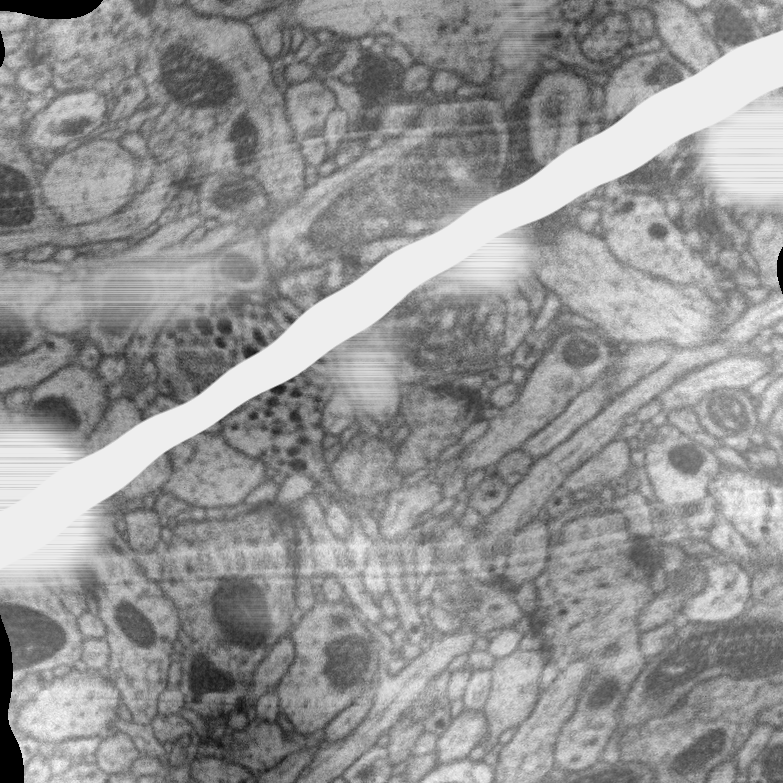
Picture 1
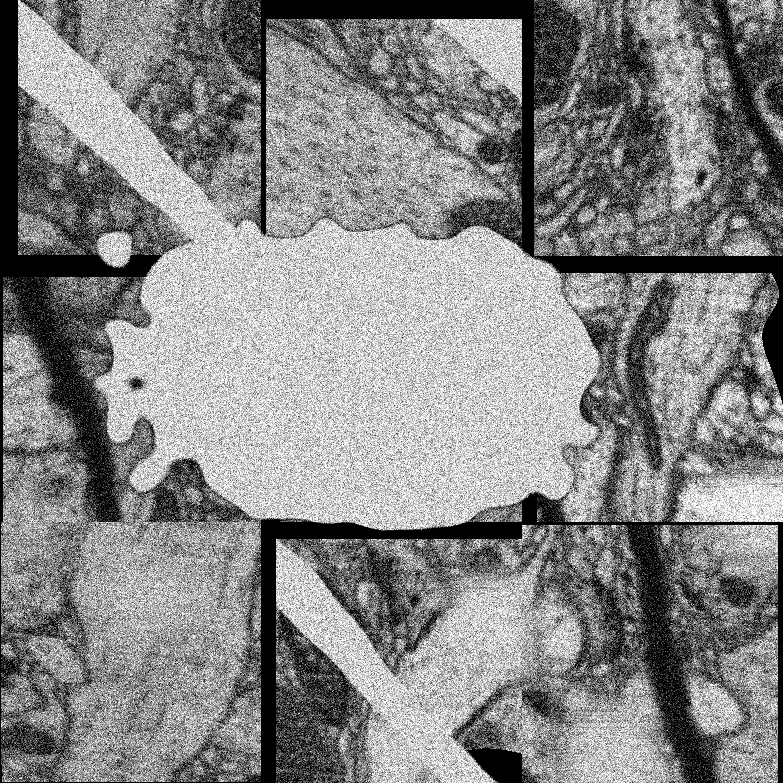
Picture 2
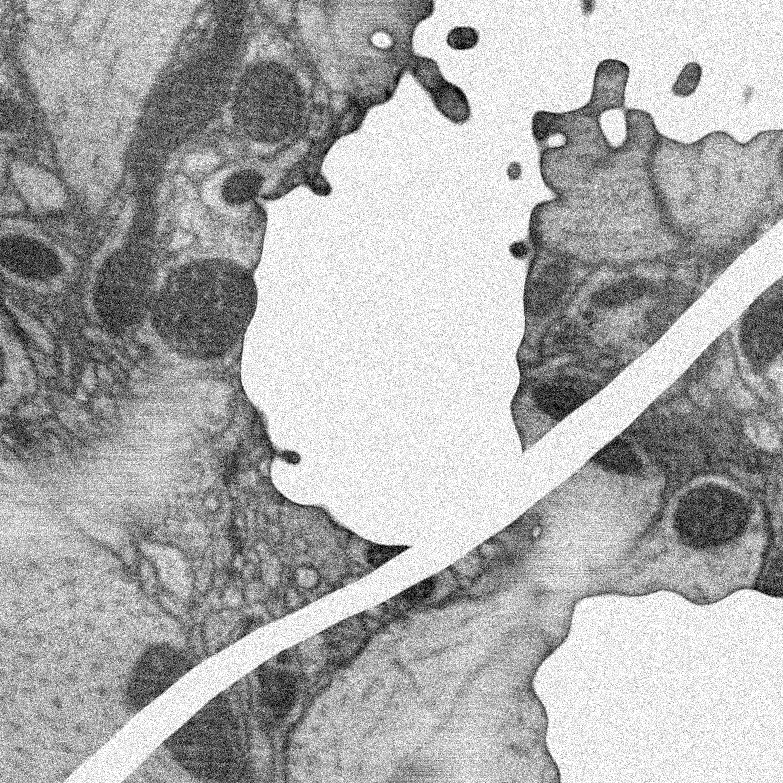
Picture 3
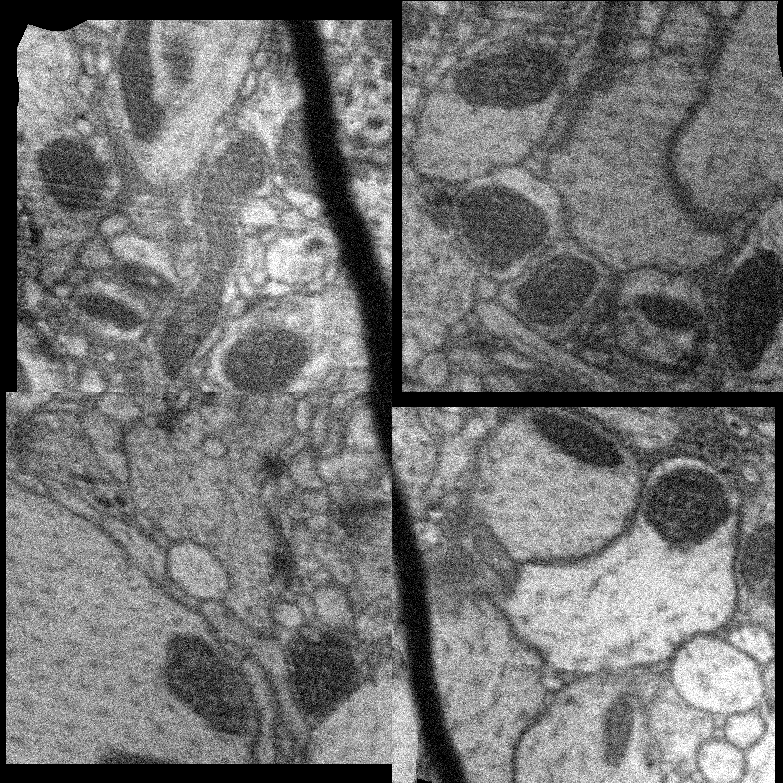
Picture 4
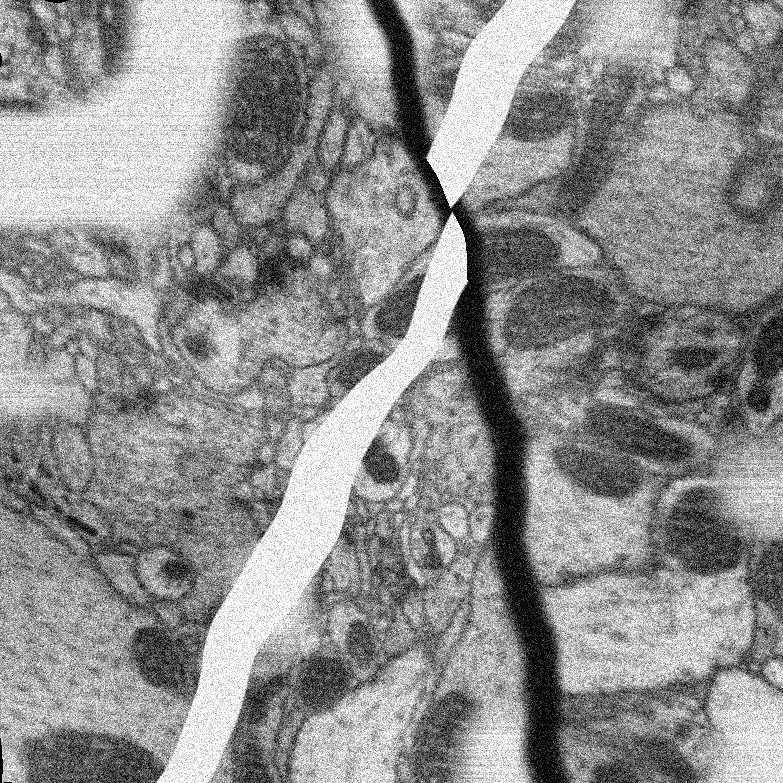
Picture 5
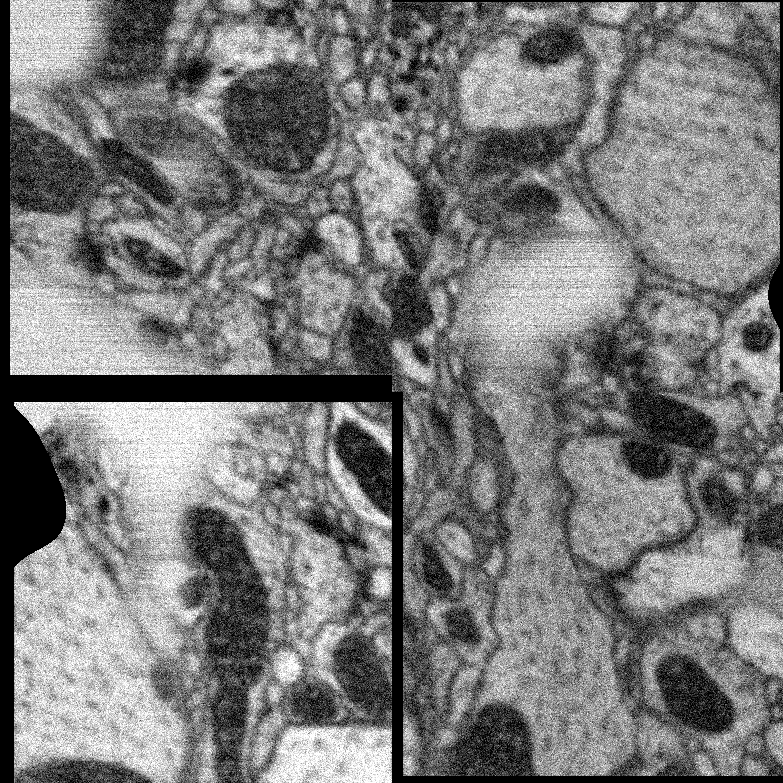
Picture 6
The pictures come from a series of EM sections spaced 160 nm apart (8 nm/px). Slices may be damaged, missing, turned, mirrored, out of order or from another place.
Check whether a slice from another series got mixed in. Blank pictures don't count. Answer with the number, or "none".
1

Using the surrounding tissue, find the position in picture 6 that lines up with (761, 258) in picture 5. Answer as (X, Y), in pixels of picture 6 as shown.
(731, 239)

